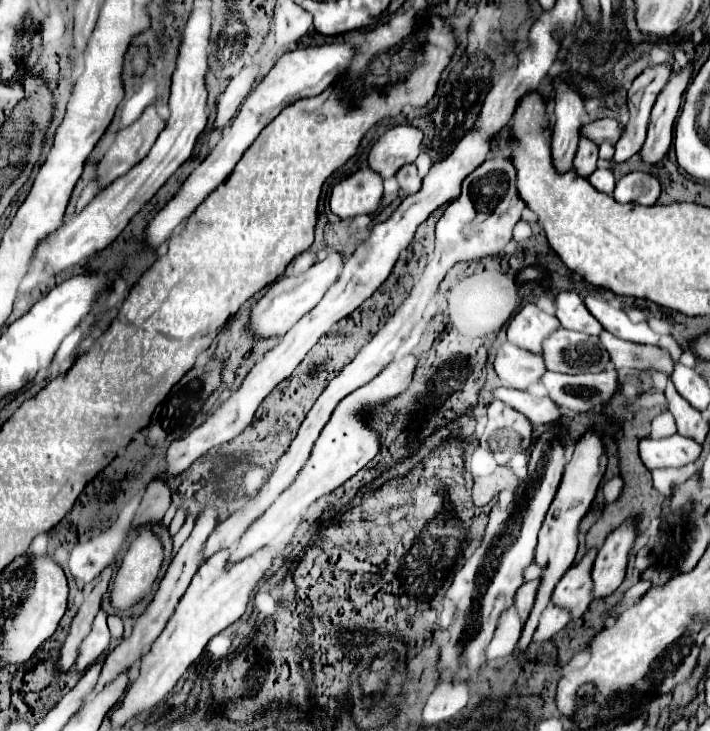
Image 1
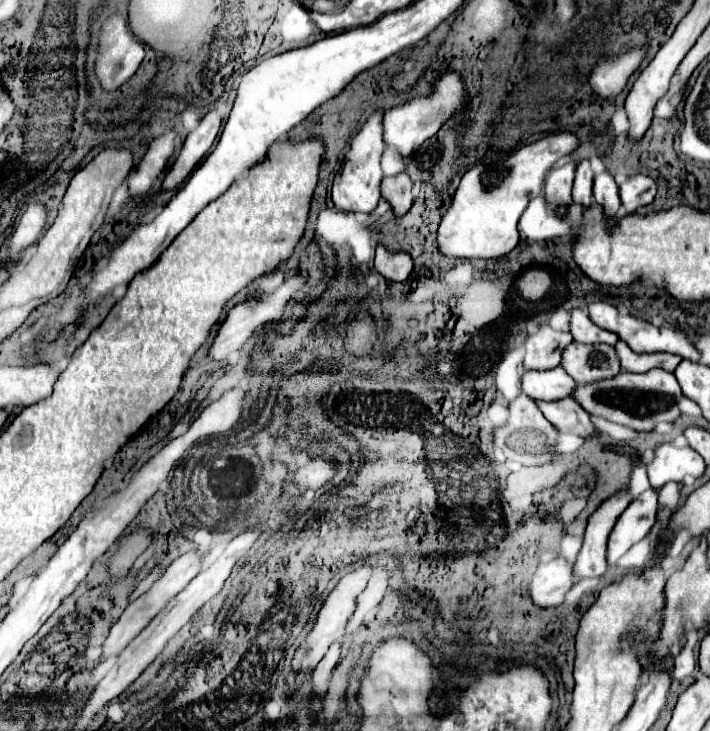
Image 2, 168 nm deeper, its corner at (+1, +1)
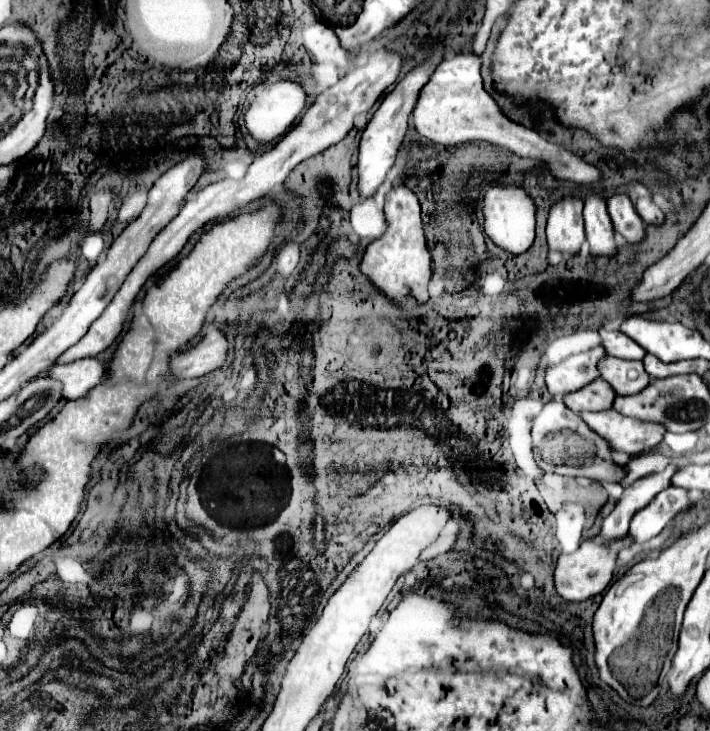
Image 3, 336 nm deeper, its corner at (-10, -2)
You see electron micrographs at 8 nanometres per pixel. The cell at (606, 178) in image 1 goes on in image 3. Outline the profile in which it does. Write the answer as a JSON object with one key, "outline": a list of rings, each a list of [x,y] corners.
{"outline":[[[616,193],[608,197],[608,213],[612,217],[614,229],[628,241],[638,243],[644,237],[644,221],[636,213],[632,201],[626,193]]]}

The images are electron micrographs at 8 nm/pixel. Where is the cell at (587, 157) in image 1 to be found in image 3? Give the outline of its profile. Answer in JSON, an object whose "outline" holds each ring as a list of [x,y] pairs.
{"outline":[[[592,193],[584,201],[584,223],[586,223],[586,239],[590,243],[592,255],[614,255],[616,241],[612,235],[612,221],[606,211],[606,201]]]}

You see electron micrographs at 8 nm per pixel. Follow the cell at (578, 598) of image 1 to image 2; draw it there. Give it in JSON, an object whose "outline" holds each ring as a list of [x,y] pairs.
{"outline":[[[619,490],[609,496],[589,518],[585,542],[575,562],[575,578],[601,576],[607,570],[607,538],[619,518],[619,514],[629,506],[631,490]]]}

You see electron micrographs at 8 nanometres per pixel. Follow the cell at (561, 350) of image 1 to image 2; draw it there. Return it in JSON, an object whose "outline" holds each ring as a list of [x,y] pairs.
{"outline":[[[573,342],[563,352],[563,368],[577,384],[593,384],[615,378],[621,372],[619,358],[613,346]]]}

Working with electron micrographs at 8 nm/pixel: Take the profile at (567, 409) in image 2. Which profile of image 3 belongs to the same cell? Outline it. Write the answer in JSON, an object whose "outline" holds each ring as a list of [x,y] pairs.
{"outline":[[[614,409],[598,411],[598,413],[580,413],[584,423],[596,431],[614,451],[624,451],[628,455],[636,455],[656,447],[662,441],[664,427],[654,423],[642,423],[632,417],[624,417]]]}

